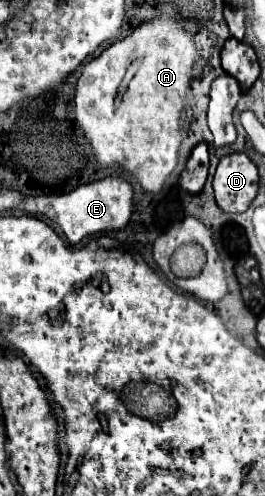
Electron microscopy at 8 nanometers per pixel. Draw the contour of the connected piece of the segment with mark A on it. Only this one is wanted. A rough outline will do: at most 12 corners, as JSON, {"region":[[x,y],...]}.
{"region":[[184,21],[84,65],[76,121],[100,165],[158,193],[198,59]]}

